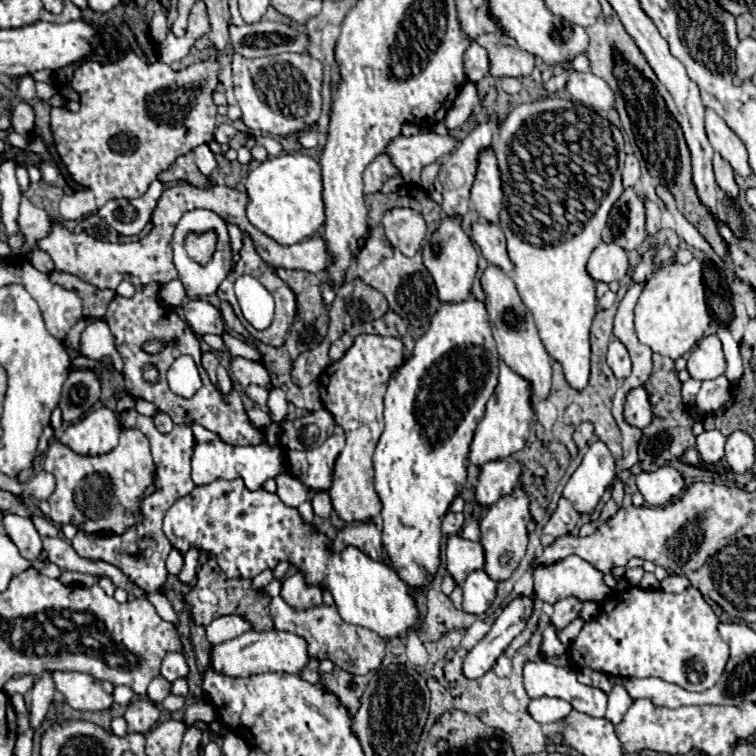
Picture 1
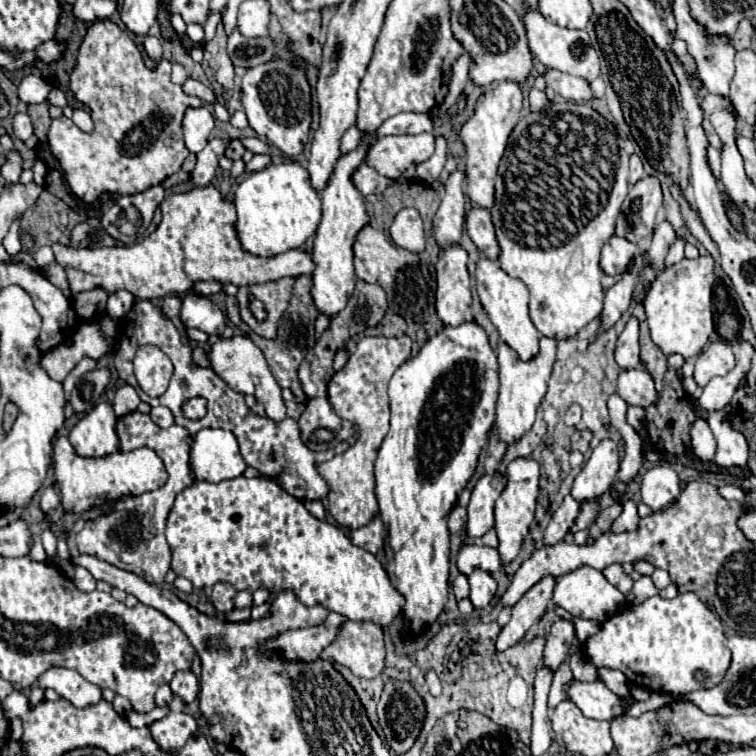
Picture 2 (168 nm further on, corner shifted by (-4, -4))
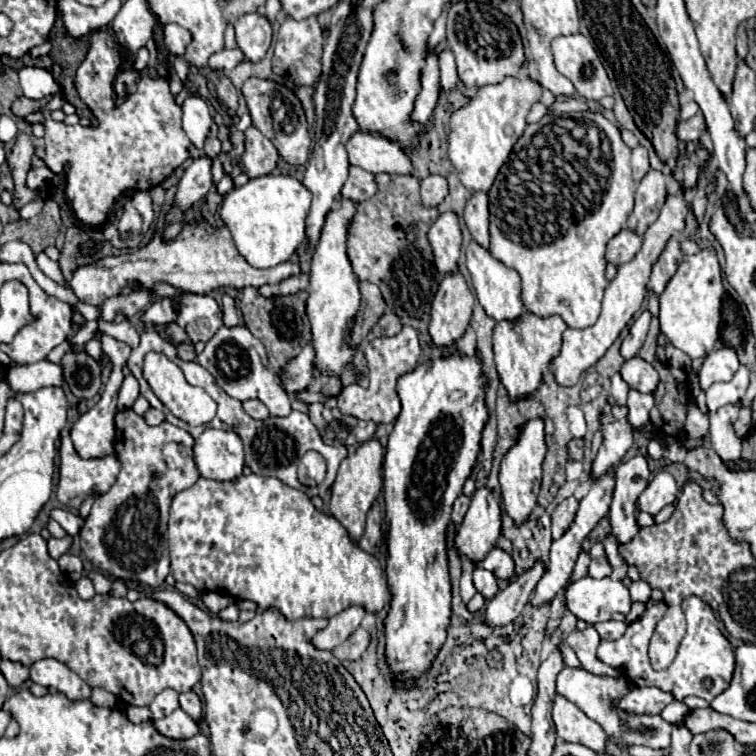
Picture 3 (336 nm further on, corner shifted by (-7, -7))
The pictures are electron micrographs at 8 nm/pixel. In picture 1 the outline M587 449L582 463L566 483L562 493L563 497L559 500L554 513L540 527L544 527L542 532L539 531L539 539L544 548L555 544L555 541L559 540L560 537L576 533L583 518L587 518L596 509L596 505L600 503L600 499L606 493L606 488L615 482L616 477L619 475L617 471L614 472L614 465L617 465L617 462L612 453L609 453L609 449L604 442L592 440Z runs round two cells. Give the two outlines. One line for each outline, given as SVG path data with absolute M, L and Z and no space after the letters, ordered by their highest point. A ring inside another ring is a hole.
M592 440L587 449L582 463L572 473L562 493L583 518L587 518L596 509L606 488L619 475L617 471L614 472L617 462L604 442Z
M561 497L554 513L542 523L539 531L539 539L544 548L555 544L560 537L568 536L578 531L578 526L582 523L583 517L575 511L572 503Z

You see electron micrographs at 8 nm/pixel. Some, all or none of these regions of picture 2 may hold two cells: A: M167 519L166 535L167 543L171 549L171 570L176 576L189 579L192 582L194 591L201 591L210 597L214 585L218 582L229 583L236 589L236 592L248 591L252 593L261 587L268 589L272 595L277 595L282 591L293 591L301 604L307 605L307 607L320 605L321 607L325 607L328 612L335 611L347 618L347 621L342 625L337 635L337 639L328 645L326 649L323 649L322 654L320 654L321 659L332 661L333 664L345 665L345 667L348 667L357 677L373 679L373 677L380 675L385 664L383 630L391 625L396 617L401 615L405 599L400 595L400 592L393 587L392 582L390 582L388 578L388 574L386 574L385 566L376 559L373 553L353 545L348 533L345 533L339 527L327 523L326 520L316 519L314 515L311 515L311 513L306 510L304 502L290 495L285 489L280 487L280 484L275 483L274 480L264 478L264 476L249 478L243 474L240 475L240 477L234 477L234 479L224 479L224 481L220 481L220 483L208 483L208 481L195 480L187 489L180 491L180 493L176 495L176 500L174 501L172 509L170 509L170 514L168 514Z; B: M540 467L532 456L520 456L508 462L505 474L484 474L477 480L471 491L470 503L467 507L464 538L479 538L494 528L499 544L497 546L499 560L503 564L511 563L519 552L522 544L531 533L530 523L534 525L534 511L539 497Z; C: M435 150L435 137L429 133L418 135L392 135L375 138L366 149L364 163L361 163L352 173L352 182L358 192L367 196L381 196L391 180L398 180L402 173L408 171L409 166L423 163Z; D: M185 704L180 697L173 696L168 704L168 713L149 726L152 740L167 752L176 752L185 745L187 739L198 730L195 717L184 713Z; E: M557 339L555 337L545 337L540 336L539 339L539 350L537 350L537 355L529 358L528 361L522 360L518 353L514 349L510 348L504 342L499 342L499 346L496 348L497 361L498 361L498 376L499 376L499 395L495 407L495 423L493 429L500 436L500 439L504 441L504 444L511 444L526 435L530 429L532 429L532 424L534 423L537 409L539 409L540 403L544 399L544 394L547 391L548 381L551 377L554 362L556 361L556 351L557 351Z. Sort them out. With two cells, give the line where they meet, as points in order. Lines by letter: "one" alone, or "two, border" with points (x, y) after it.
A: two, border (347, 620), (367, 620), (378, 624), (383, 629)
B: two, border (505, 474), (503, 489), (494, 503), (493, 527)
C: two, border (363, 163), (372, 166), (389, 181)
D: one
E: one

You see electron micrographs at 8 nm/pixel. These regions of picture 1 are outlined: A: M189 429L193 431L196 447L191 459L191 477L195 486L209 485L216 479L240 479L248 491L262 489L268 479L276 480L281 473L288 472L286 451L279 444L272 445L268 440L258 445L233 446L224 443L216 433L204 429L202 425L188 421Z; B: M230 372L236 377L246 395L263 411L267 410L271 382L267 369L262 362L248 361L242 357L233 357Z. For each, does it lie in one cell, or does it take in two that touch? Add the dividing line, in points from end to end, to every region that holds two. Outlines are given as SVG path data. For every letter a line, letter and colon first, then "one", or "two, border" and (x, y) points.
A: one
B: two, border (243, 388), (253, 383), (270, 388)

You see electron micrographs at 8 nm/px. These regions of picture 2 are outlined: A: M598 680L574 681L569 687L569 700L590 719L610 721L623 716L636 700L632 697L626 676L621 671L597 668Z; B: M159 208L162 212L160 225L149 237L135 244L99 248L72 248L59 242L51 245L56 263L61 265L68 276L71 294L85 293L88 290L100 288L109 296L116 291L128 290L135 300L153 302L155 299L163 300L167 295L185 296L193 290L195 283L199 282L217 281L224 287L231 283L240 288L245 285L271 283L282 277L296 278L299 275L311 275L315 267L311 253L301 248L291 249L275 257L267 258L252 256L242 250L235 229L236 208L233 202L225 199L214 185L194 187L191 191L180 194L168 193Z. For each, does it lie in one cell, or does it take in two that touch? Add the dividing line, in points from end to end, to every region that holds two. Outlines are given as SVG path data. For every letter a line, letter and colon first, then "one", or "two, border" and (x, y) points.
A: two, border (598, 680), (601, 680), (612, 691), (622, 697), (631, 697)
B: one

